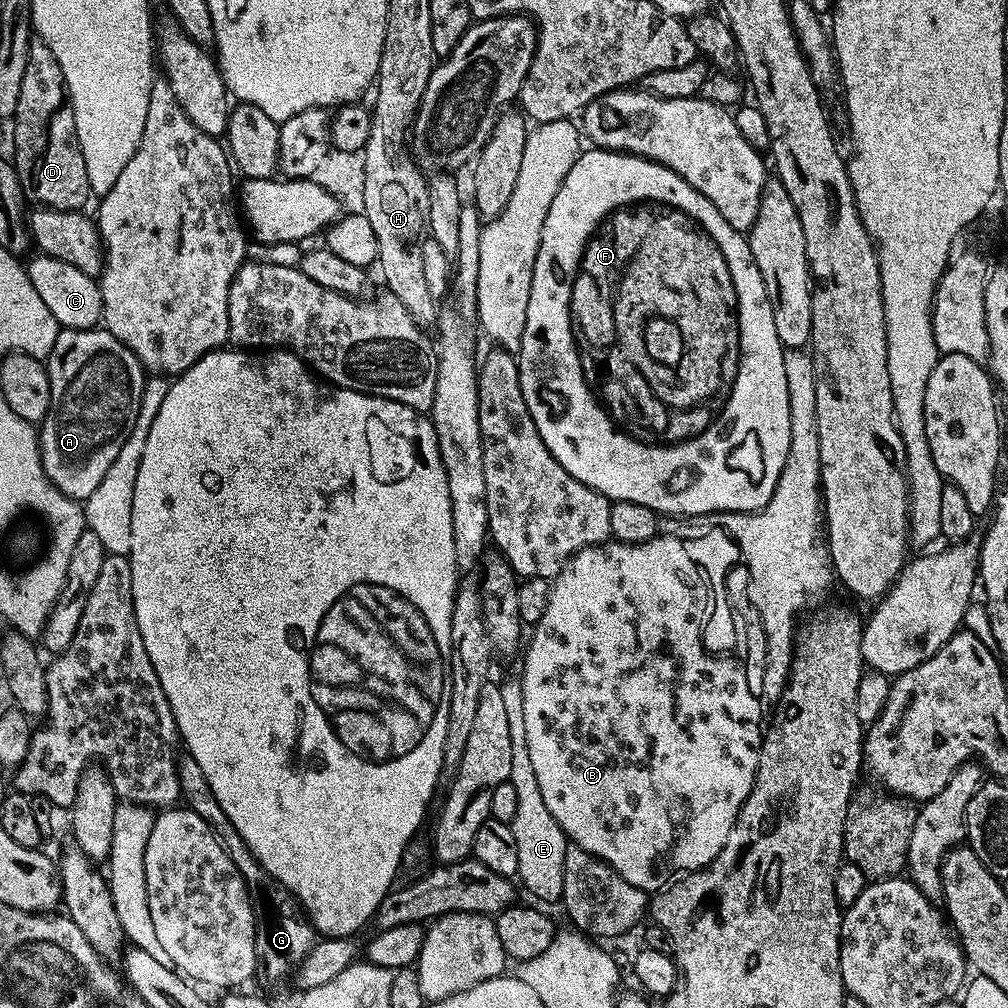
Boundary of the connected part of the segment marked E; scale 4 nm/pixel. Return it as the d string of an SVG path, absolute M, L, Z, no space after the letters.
M519 683L503 685L506 698L506 711L510 713L510 734L514 746L514 762L510 788L517 798L517 814L511 821L514 836L518 840L518 880L536 900L545 900L548 904L559 905L564 899L564 871L566 870L566 854L570 847L567 834L560 823L550 814L546 806L546 798L542 798L542 790L538 786L538 778L534 774L534 766L530 762L530 754L526 746L526 722L524 721L524 690Z

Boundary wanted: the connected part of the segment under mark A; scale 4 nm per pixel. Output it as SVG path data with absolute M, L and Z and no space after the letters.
M100 328L63 329L52 355L46 361L46 367L52 387L52 405L50 414L38 432L42 466L57 490L72 500L86 502L90 494L98 490L102 478L106 478L110 466L114 466L122 446L126 446L126 438L130 438L138 422L138 414L142 410L146 369L121 340L114 338L112 332Z

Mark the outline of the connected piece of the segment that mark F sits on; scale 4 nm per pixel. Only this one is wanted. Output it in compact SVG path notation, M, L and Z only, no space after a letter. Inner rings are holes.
M603 150L585 151L580 160L566 174L566 182L562 182L562 190L558 190L558 198L554 198L554 206L550 206L550 214L546 218L546 226L542 230L542 246L538 250L538 262L534 266L534 290L530 290L530 314L526 318L526 334L522 338L522 346L518 353L522 394L526 398L526 406L530 406L530 414L534 418L534 426L538 426L538 434L542 434L542 442L558 458L558 462L574 478L586 486L590 486L598 494L613 502L634 502L634 506L646 506L646 510L654 510L661 518L687 518L689 516L712 516L716 512L761 512L774 498L774 490L778 486L778 478L782 478L782 470L786 470L786 458L792 445L790 430L790 386L786 386L786 358L784 343L778 338L778 326L774 326L774 310L766 290L766 282L754 262L754 254L749 237L743 232L734 230L710 198L698 194L690 182L686 182L674 170L652 160L644 160L640 156L629 156L627 152L605 152Z

